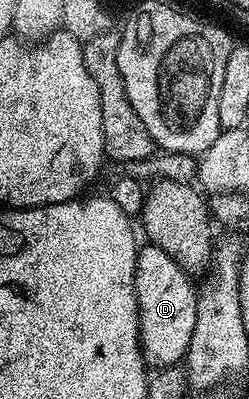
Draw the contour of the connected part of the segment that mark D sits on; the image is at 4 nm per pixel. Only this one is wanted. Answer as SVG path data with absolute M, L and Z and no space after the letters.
M151 244L139 247L136 255L136 275L134 276L134 288L136 299L140 309L140 353L143 354L145 363L152 368L174 366L185 361L190 344L190 336L194 332L194 320L196 319L197 287L192 287L189 271L183 270L180 265L162 248Z

